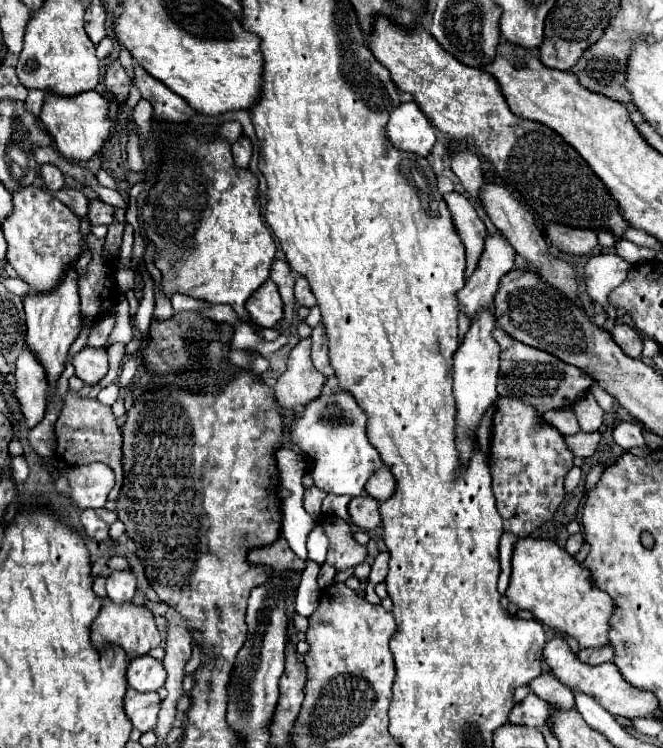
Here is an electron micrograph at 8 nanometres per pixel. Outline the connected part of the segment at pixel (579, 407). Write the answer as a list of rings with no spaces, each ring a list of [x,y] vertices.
[[[586,392],[572,408],[574,408],[574,414],[578,418],[578,424],[580,424],[582,432],[596,432],[600,428],[604,412],[596,404],[596,400],[590,392]]]

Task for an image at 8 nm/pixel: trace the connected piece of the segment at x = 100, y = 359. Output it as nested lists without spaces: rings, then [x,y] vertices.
[[[84,346],[78,354],[72,356],[72,366],[76,376],[84,380],[84,384],[98,384],[108,372],[108,354],[106,348]]]

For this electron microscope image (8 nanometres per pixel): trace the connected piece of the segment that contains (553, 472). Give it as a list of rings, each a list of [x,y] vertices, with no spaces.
[[[498,398],[494,406],[488,466],[492,472],[496,508],[504,520],[504,530],[516,536],[528,536],[542,522],[550,520],[564,500],[564,476],[574,466],[574,456],[552,424],[538,424],[540,416],[532,406],[508,398]]]

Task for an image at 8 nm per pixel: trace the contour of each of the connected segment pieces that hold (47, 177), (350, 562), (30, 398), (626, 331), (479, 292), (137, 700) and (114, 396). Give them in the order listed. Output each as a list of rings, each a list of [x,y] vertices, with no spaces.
[[[42,164],[42,166],[40,166],[40,174],[42,174],[42,180],[44,180],[44,184],[48,186],[50,192],[60,190],[60,188],[64,186],[64,174],[62,174],[56,166],[52,166],[52,164]]]
[[[322,516],[320,520],[324,534],[330,540],[330,548],[328,548],[328,556],[326,562],[330,566],[334,566],[338,572],[354,568],[358,564],[362,564],[366,560],[366,546],[354,542],[352,538],[352,528],[348,522],[344,522],[338,516]]]
[[[26,346],[16,360],[16,396],[24,412],[24,421],[29,428],[42,422],[46,396],[48,396],[48,378],[44,366],[36,354]]]
[[[616,324],[610,328],[612,340],[624,350],[624,354],[638,358],[642,354],[642,336],[628,324]]]
[[[494,234],[486,238],[486,248],[474,274],[458,292],[458,312],[466,314],[470,322],[480,310],[490,308],[500,278],[514,268],[514,256],[516,252],[504,236]]]
[[[128,688],[126,696],[124,696],[124,708],[128,718],[132,720],[134,728],[138,728],[140,732],[148,732],[154,730],[158,712],[160,712],[160,696],[156,692],[138,692],[134,688]]]
[[[108,384],[106,388],[102,388],[100,390],[100,394],[98,394],[98,400],[102,402],[102,404],[106,404],[106,406],[112,406],[116,400],[118,400],[118,386],[116,384]]]

